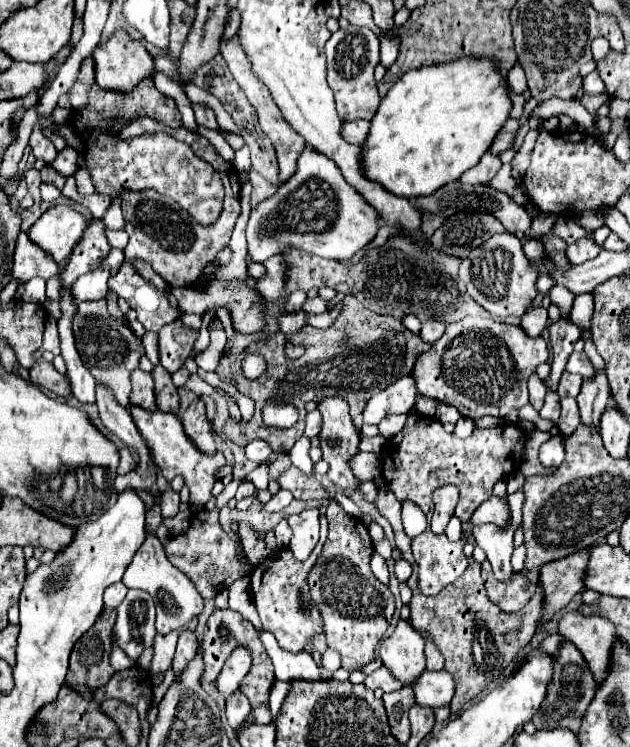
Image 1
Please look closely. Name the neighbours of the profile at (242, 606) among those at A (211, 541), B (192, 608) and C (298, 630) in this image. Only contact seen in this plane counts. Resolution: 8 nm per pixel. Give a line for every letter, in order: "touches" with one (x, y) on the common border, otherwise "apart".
A: touches (236, 580)
B: apart
C: touches (254, 603)

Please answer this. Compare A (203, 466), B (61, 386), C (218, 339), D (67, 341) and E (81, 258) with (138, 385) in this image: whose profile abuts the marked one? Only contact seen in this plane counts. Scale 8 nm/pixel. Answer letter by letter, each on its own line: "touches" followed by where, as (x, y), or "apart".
A: touches (142, 408)
B: apart
C: apart
D: apart
E: apart

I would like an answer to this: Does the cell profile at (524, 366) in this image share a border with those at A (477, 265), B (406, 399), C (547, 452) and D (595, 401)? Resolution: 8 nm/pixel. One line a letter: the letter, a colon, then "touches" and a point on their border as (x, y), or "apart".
A: touches (494, 317)
B: touches (415, 382)
C: apart
D: apart

